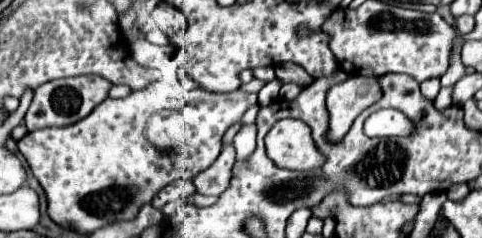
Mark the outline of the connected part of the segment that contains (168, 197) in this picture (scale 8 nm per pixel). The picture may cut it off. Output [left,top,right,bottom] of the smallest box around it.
[152,178,196,208]

